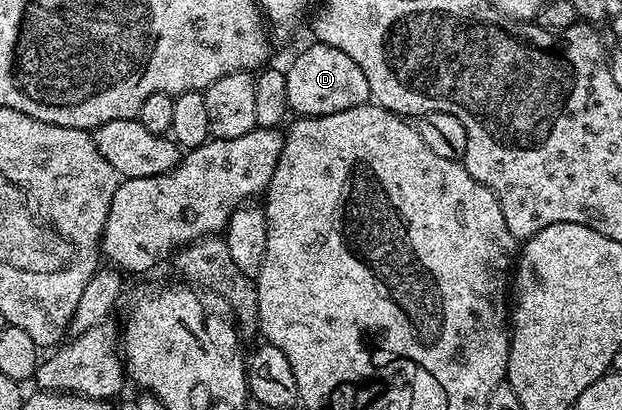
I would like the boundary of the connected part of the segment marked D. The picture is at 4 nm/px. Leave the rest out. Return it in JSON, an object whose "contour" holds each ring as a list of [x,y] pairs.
{"contour":[[[310,42],[310,45],[285,69],[288,82],[288,102],[290,112],[299,117],[323,116],[336,114],[340,110],[355,108],[370,100],[368,82],[360,66],[344,54],[344,50],[336,50],[336,46]]]}

